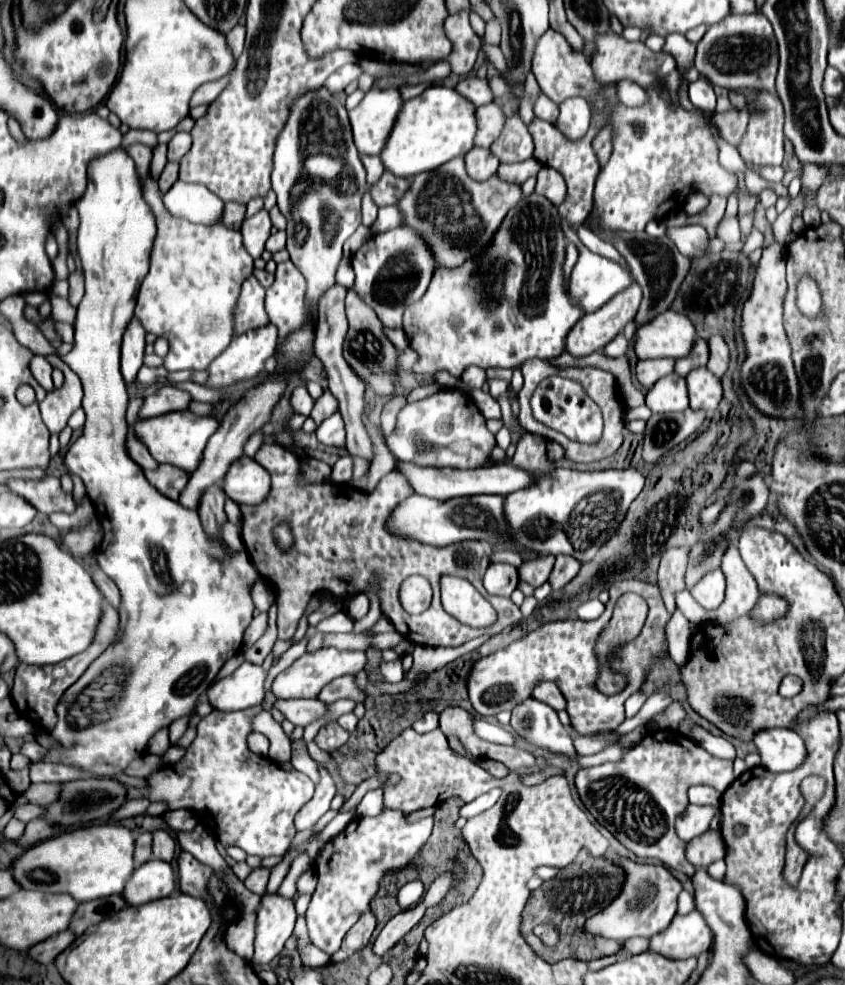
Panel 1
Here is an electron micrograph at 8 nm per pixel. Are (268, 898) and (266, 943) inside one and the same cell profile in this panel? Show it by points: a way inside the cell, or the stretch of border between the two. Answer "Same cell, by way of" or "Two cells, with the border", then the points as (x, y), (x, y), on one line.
Same cell, by way of (276, 928)

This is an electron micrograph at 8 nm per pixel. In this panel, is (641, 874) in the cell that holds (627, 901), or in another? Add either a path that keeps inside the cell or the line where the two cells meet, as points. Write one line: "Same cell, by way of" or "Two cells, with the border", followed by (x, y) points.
Same cell, by way of (629, 887)

